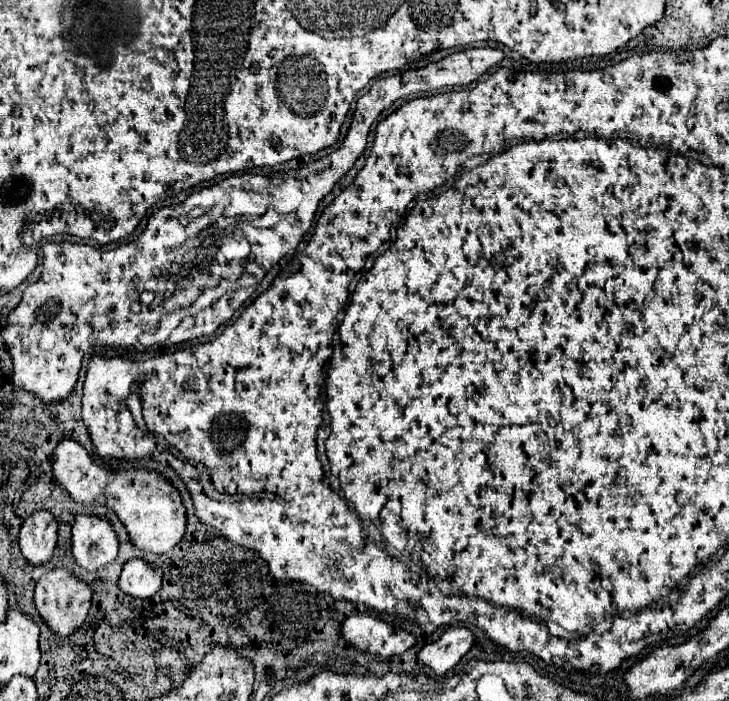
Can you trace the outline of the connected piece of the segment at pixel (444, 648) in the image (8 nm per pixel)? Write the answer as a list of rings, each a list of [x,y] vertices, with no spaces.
[[[448,628],[436,642],[424,644],[418,652],[418,662],[432,668],[436,674],[446,674],[472,648],[474,634],[468,628]]]

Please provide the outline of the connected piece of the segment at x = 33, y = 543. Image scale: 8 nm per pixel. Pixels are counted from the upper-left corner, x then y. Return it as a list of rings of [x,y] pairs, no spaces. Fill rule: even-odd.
[[[36,512],[24,520],[18,536],[22,556],[32,564],[46,564],[56,546],[56,530],[58,524],[50,512]]]

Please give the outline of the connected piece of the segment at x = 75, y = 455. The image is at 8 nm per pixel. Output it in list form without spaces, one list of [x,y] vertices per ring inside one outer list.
[[[62,440],[52,454],[52,476],[60,490],[78,502],[104,502],[106,508],[114,510],[118,520],[124,524],[132,544],[142,552],[164,554],[172,550],[186,528],[186,510],[180,494],[156,472],[148,470],[106,470],[100,468],[90,454],[74,440]]]

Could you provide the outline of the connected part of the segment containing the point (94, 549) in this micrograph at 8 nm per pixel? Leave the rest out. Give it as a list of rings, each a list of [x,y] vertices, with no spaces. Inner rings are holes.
[[[80,514],[72,526],[72,554],[88,572],[98,572],[116,560],[118,538],[106,518]]]

